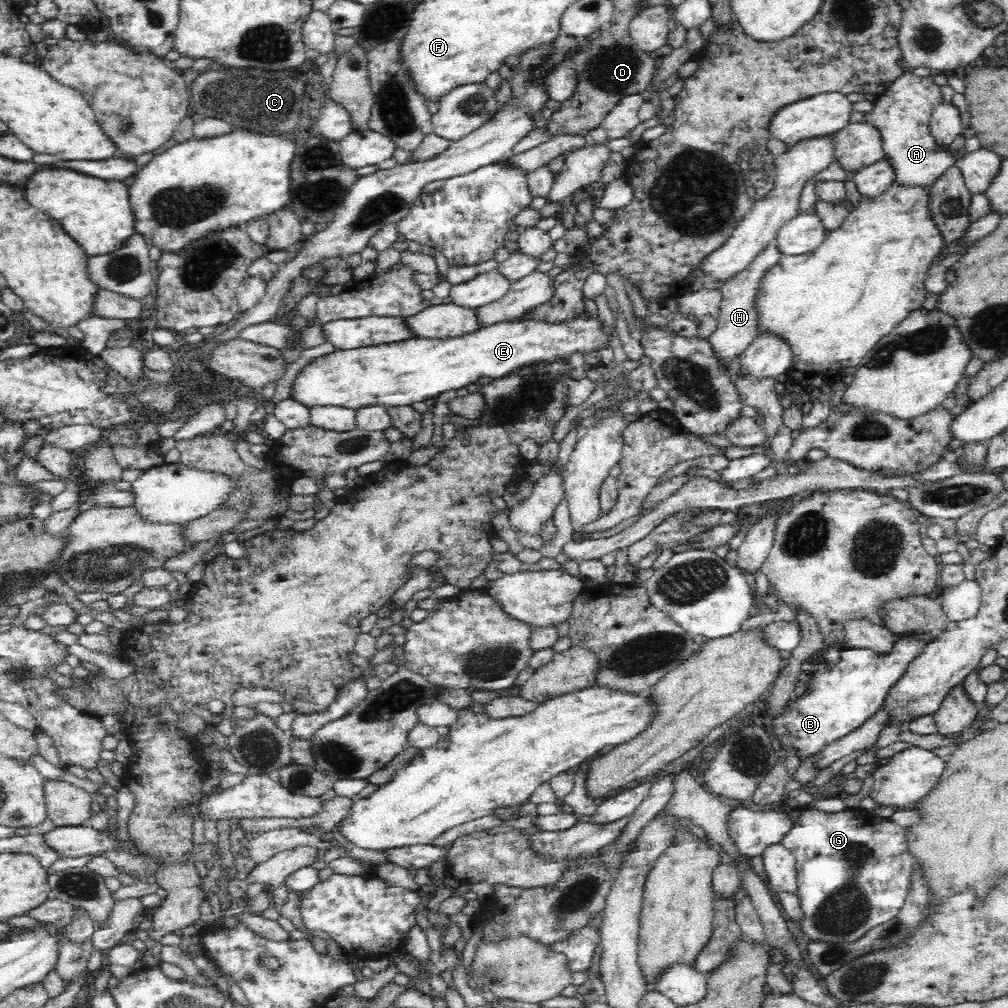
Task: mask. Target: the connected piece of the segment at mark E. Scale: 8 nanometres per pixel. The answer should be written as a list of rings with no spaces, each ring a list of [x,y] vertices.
[[[584,308],[582,312],[576,313],[576,316],[561,321],[524,316],[483,325],[478,330],[464,333],[462,336],[443,339],[416,337],[370,347],[336,350],[332,354],[314,360],[300,372],[292,386],[291,396],[306,403],[309,407],[334,405],[358,409],[368,405],[406,406],[413,402],[424,401],[426,398],[437,398],[442,392],[448,392],[448,390],[466,388],[466,386],[478,382],[480,378],[500,380],[500,378],[506,378],[524,368],[542,366],[542,364],[552,366],[552,364],[568,362],[574,354],[595,354],[607,349],[612,351],[612,348],[614,348],[612,325],[602,321],[596,312],[592,314]]]

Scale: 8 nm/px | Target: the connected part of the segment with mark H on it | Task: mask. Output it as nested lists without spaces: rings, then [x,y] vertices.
[[[770,239],[770,242],[752,259],[746,270],[717,288],[721,299],[716,316],[717,325],[710,339],[716,345],[721,356],[731,358],[732,361],[736,356],[742,354],[759,333],[760,324],[762,324],[762,311],[760,311],[762,282],[764,282],[766,274],[780,262],[783,255],[776,239]]]

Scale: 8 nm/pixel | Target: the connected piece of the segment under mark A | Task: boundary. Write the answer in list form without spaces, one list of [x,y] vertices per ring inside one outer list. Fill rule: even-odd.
[[[911,72],[900,76],[891,88],[873,98],[874,109],[866,114],[866,120],[880,128],[885,155],[896,163],[896,179],[902,183],[932,185],[944,172],[969,156],[964,144],[961,149],[953,149],[953,146],[939,144],[929,132],[932,108],[942,100],[941,88],[932,82],[931,76],[919,78]]]

